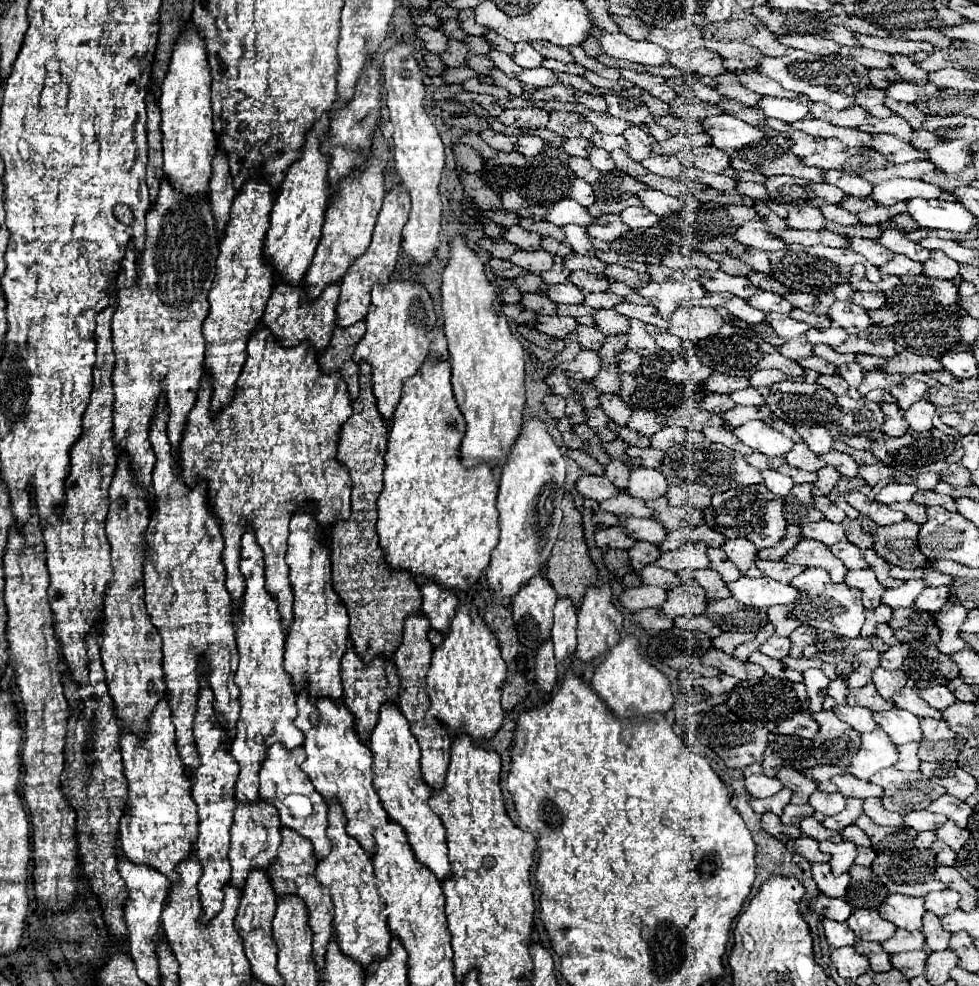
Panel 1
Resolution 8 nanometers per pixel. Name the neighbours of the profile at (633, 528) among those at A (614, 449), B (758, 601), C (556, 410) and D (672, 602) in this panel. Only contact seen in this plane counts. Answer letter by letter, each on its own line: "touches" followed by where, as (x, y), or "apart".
A: apart
B: apart
C: apart
D: apart

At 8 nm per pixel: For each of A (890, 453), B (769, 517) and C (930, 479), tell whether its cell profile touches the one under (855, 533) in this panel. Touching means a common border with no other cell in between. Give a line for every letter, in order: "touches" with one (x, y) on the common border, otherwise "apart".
A: apart
B: apart
C: apart

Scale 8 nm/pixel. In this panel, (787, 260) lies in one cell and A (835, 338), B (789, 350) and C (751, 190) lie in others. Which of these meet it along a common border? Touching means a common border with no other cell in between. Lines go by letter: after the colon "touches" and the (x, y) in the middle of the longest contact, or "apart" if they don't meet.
A: apart
B: apart
C: apart

